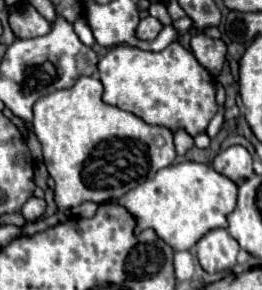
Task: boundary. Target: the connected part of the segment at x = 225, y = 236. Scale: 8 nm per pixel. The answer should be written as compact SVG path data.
M216 228L210 230L206 236L202 236L194 250L200 266L206 272L214 274L214 272L230 270L236 264L236 256L240 248L238 242L224 228Z

